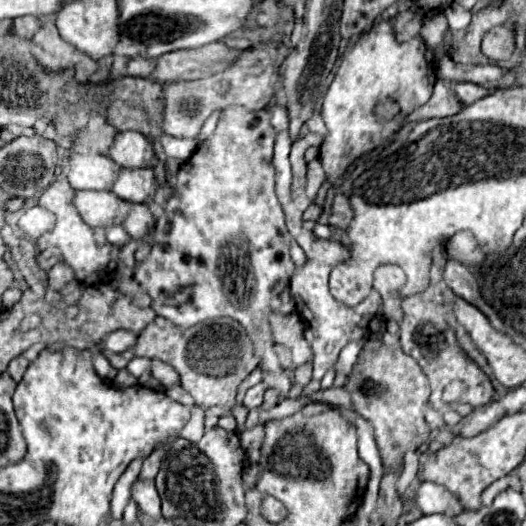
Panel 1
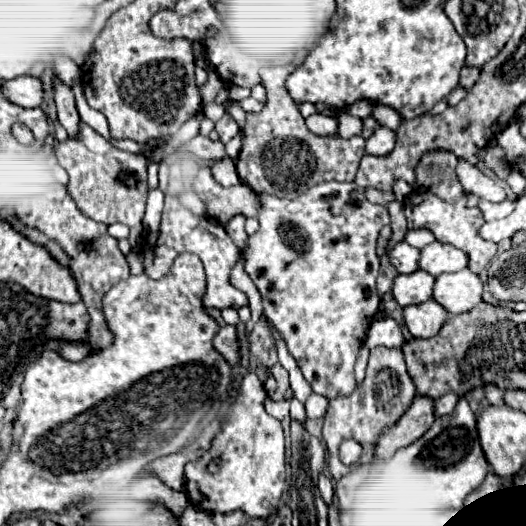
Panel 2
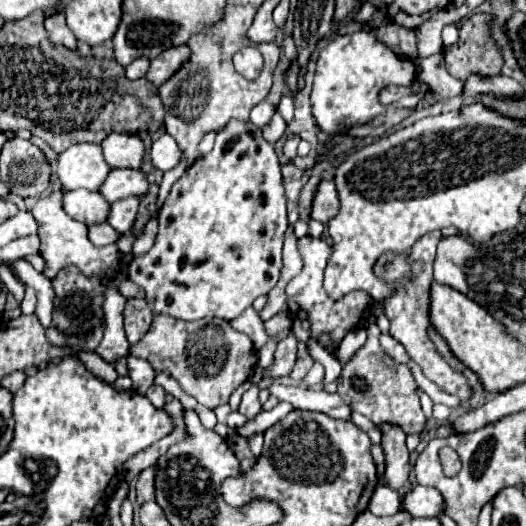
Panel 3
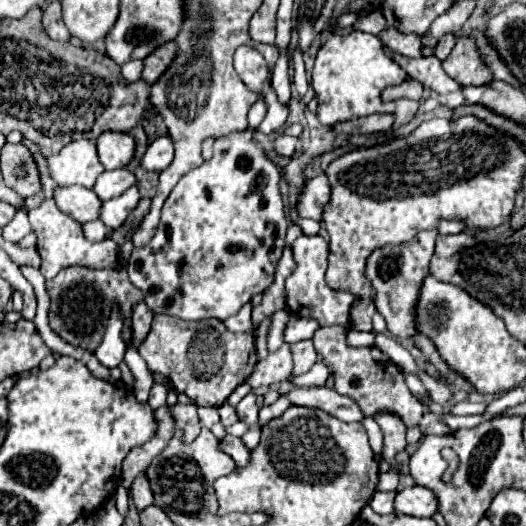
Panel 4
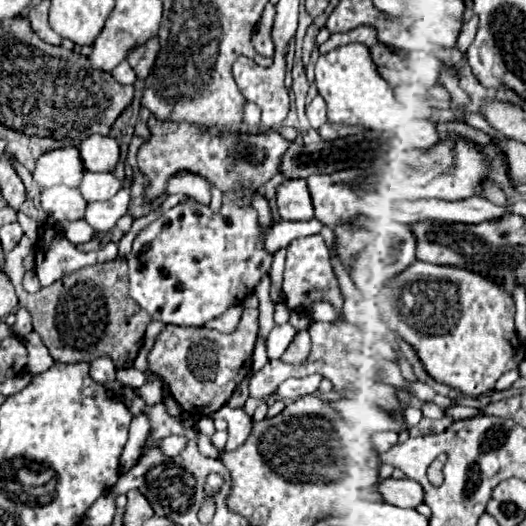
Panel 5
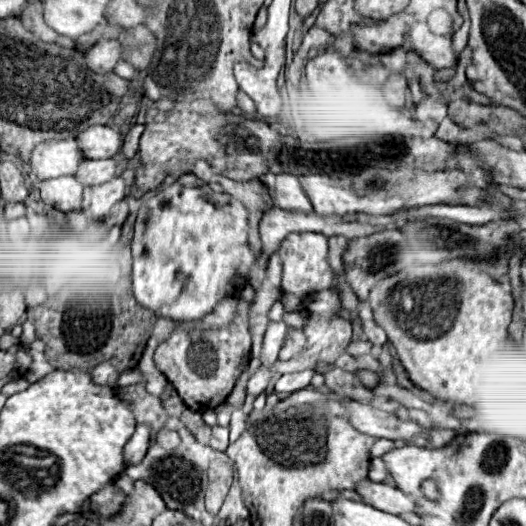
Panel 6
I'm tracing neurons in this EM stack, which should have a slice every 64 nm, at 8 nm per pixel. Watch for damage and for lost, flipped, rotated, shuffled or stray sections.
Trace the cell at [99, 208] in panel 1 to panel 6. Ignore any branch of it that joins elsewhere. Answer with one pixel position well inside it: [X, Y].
[65, 194]

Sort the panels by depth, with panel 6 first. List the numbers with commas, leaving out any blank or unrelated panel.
6, 5, 4, 3, 2, 1

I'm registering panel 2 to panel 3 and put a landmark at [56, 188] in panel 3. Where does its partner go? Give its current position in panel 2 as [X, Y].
[483, 266]

